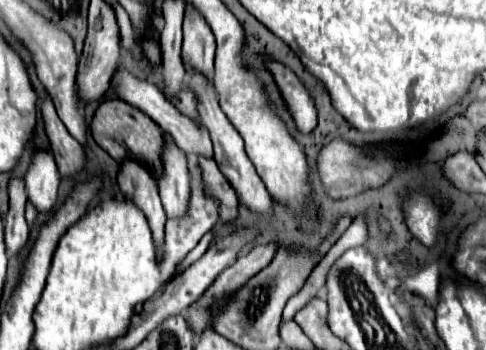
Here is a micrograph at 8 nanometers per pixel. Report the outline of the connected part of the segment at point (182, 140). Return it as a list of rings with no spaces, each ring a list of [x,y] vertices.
[[[126,68],[116,70],[116,74],[112,76],[112,88],[124,102],[136,106],[138,110],[142,110],[144,114],[148,114],[160,128],[164,128],[166,132],[172,134],[172,138],[176,140],[178,148],[182,148],[186,154],[194,154],[194,156],[206,156],[206,158],[214,158],[212,154],[212,140],[208,130],[204,130],[204,126],[200,122],[194,122],[190,118],[186,118],[184,114],[180,114],[170,102],[166,102],[164,94],[158,90],[156,84],[148,82],[148,80],[140,80],[134,74],[130,74]]]

